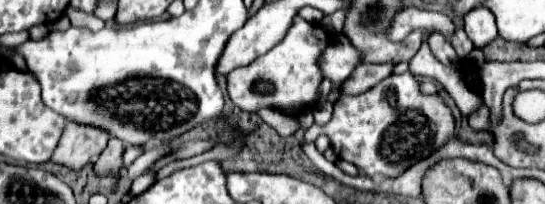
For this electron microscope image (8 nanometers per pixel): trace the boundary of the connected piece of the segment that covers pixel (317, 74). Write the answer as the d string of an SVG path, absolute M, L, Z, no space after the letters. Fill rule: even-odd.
M296 16L292 28L288 30L286 38L276 44L270 52L264 56L258 56L254 62L248 66L236 68L228 74L228 94L230 100L248 112L256 112L258 108L272 106L272 108L302 108L302 106L312 106L316 100L316 90L322 82L322 72L318 68L318 56L324 52L324 48L332 42L330 34L318 26L310 24L304 18ZM258 82L268 82L272 84L270 92L256 92Z

